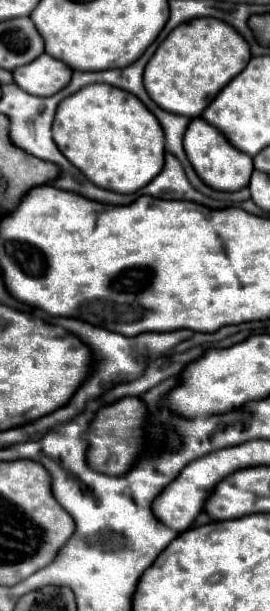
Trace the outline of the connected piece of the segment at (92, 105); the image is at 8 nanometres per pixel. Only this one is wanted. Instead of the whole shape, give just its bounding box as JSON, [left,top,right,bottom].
[53,85,163,195]

